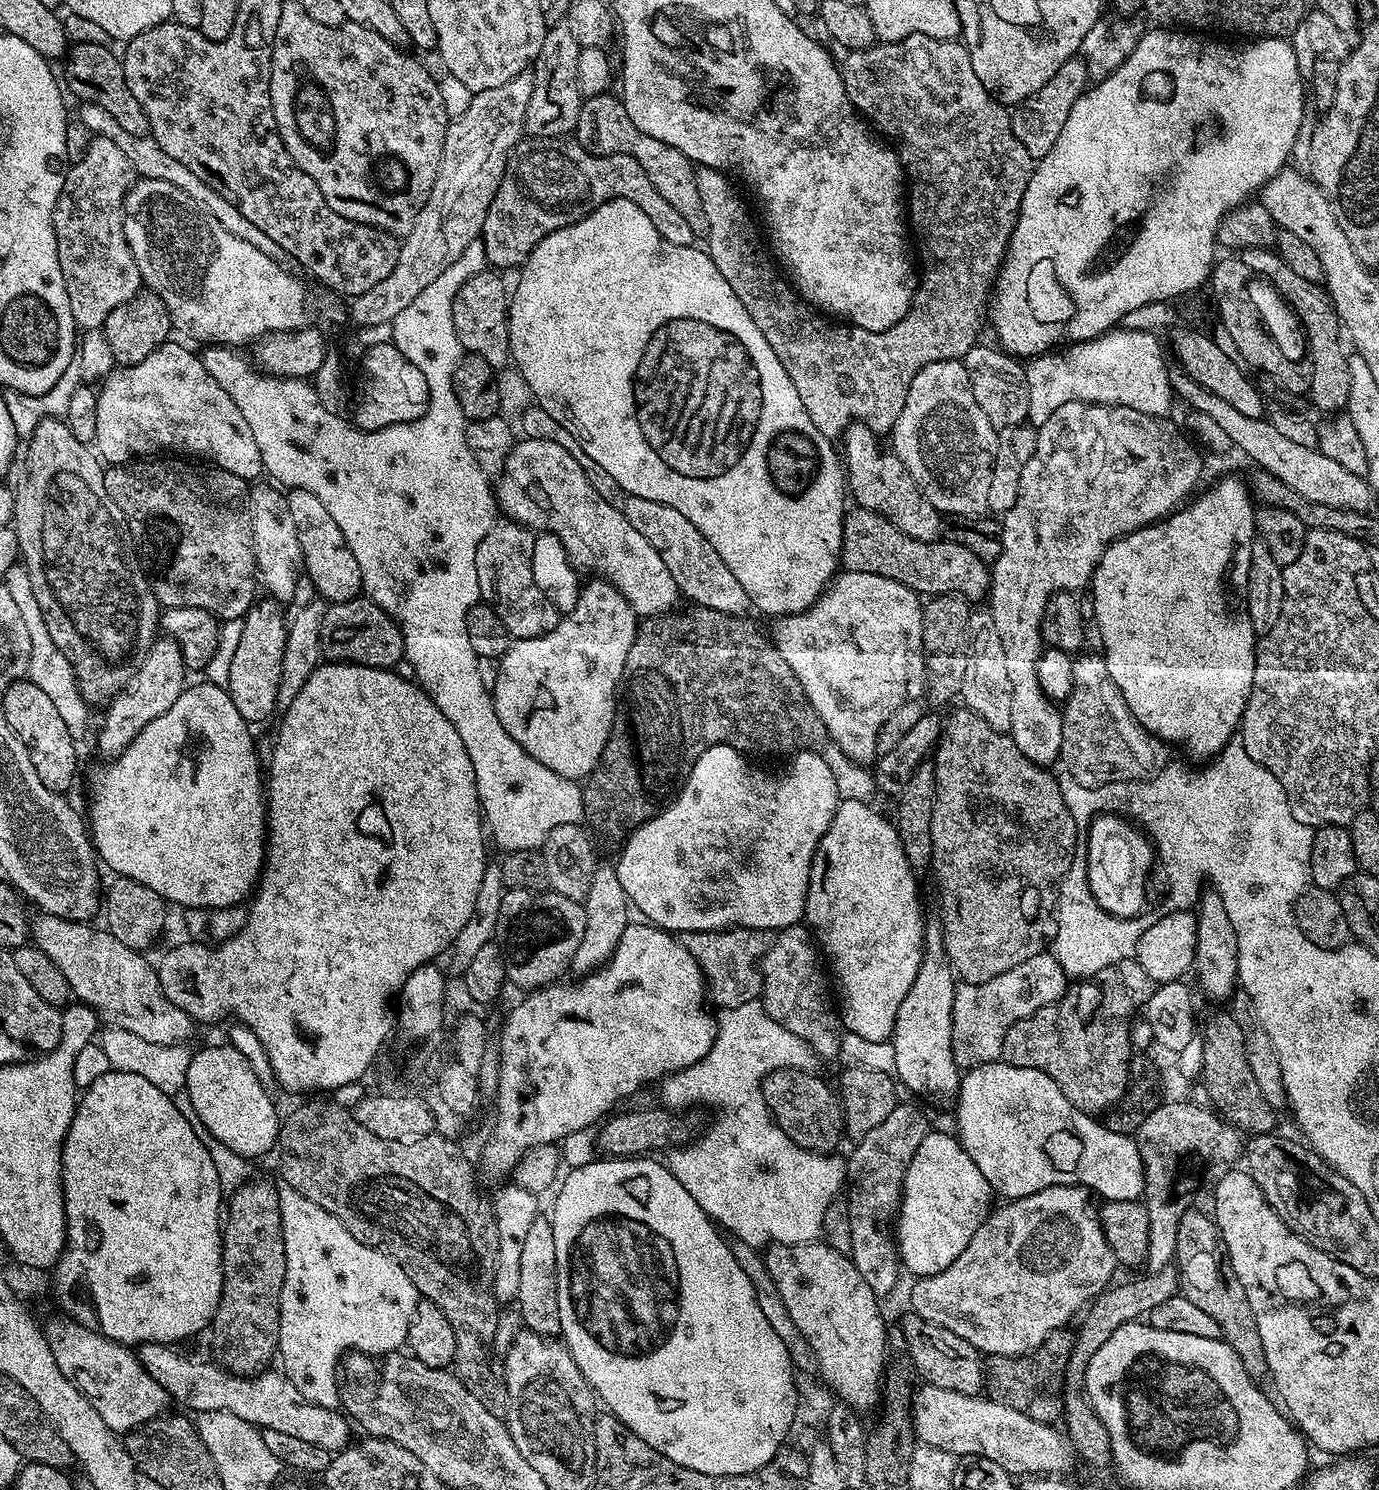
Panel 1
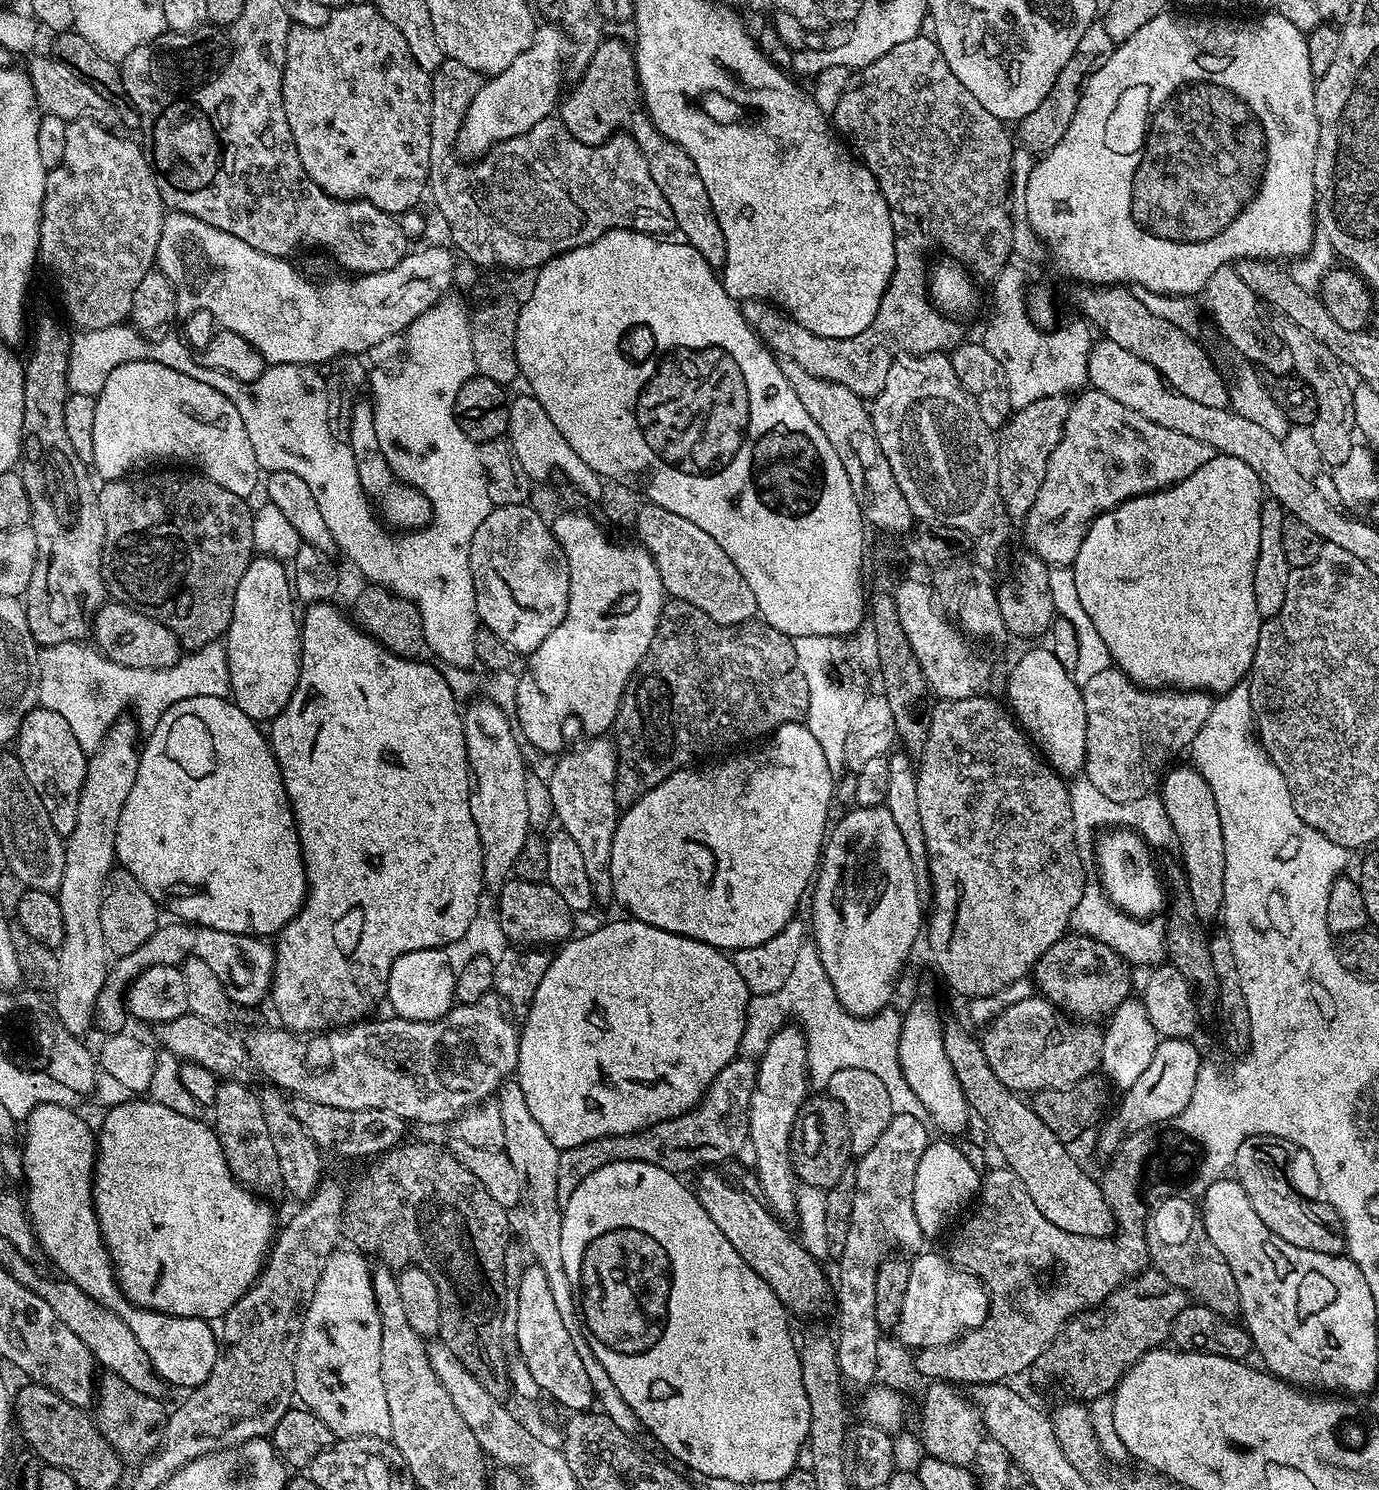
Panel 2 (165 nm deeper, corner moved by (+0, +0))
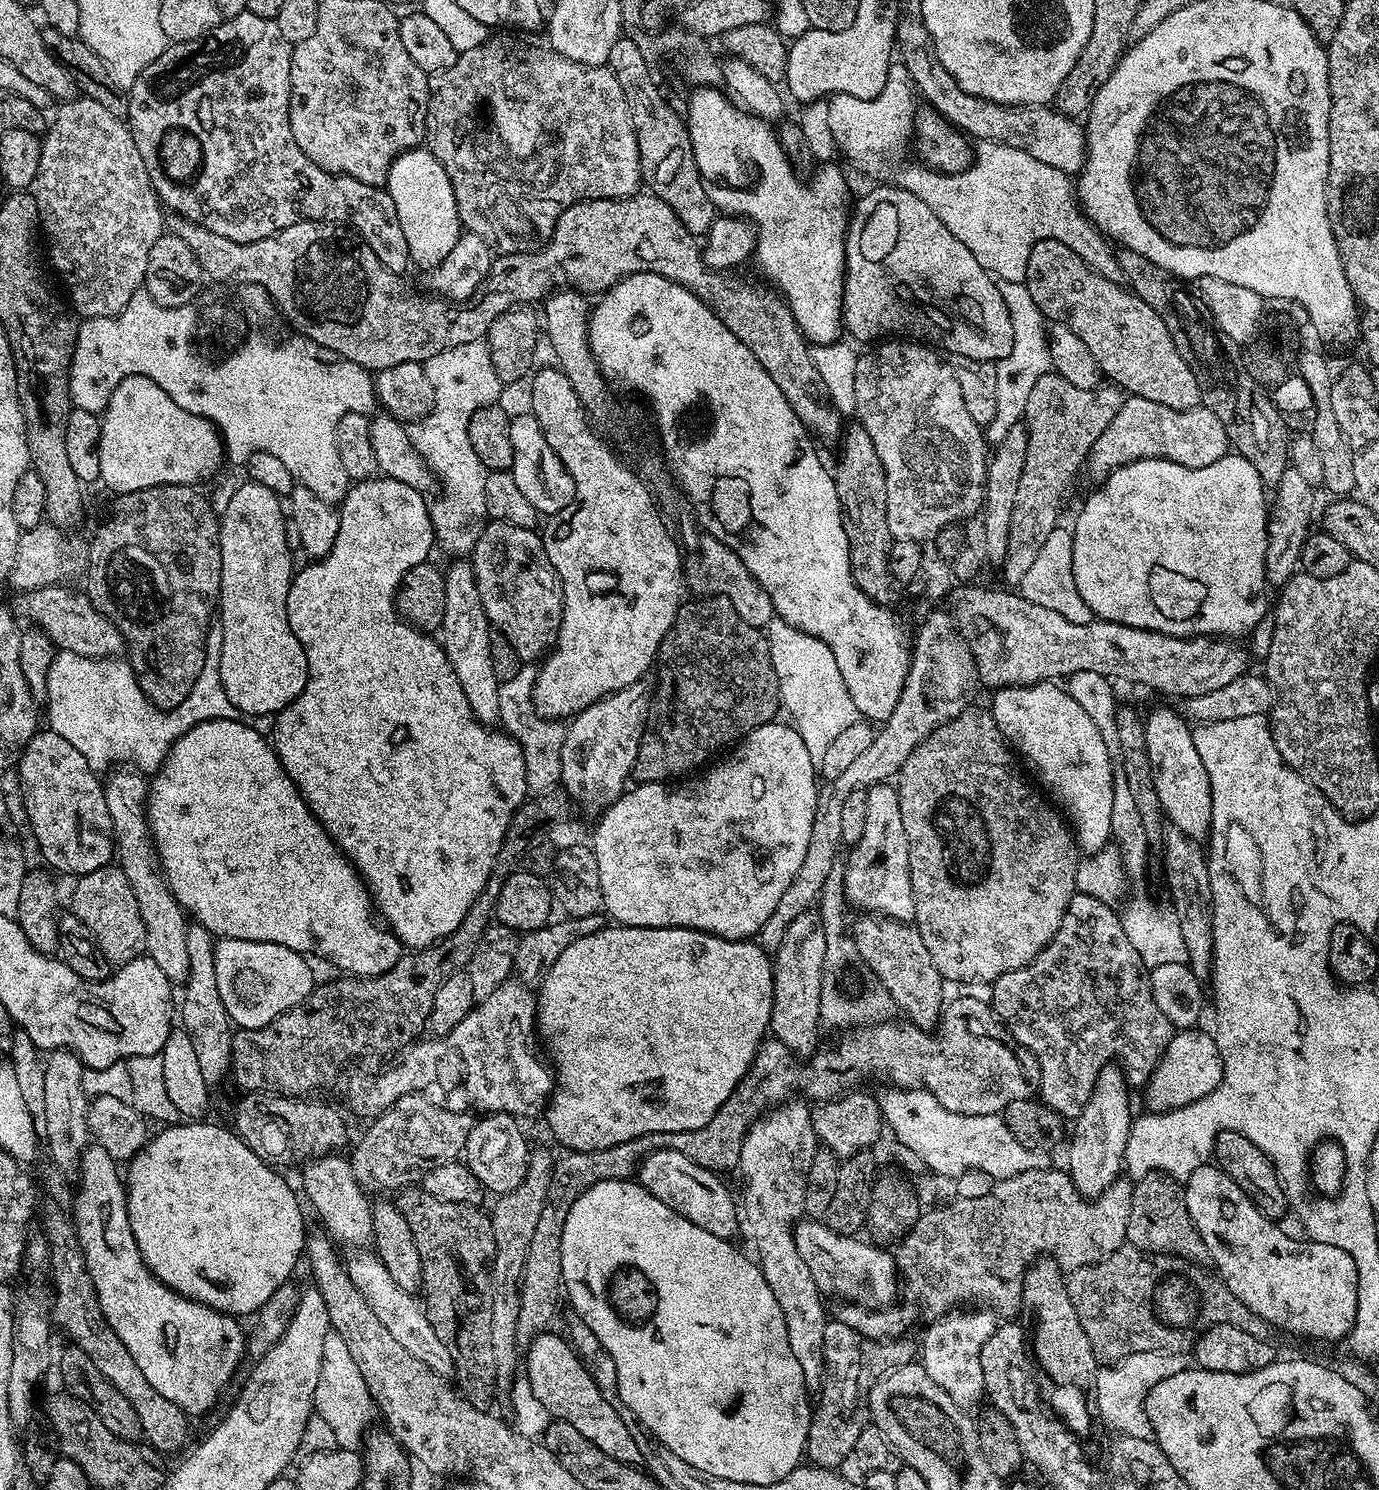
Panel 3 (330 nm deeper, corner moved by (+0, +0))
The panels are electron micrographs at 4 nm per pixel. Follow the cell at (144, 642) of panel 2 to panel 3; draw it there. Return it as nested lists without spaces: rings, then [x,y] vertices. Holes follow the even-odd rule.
[[[64,587],[39,588],[17,595],[15,611],[21,617],[24,615],[29,625],[39,626],[60,652],[73,652],[95,660],[119,657],[125,651],[126,645],[114,622],[110,622],[110,618],[106,618],[96,609],[94,602],[90,602],[87,591],[71,592]]]

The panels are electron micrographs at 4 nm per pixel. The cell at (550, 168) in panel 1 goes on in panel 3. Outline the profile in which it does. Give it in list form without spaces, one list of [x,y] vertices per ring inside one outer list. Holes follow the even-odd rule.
[[[489,35],[483,44],[474,46],[474,50],[459,53],[454,66],[435,73],[428,82],[426,114],[426,147],[434,154],[434,158],[438,158],[438,162],[442,162],[442,170],[446,170],[446,178],[450,178],[463,231],[478,234],[478,238],[485,240],[489,248],[500,254],[535,252],[537,248],[547,244],[558,218],[579,200],[617,200],[623,196],[635,196],[642,188],[638,140],[632,117],[633,104],[626,98],[622,86],[618,86],[618,78],[612,73],[612,69],[607,66],[591,68],[589,64],[579,64],[547,47],[539,48],[536,44],[515,40],[512,36],[515,35]]]

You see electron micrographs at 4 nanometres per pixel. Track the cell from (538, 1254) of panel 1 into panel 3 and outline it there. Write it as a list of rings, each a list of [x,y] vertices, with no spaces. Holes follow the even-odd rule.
[[[539,1333],[527,1345],[529,1348],[524,1374],[532,1386],[532,1394],[552,1418],[570,1422],[570,1426],[574,1426],[574,1430],[578,1430],[582,1438],[594,1442],[594,1446],[598,1446],[602,1454],[623,1464],[639,1465],[640,1448],[632,1437],[633,1429],[628,1428],[620,1417],[620,1408],[606,1402],[602,1390],[598,1390],[594,1378],[590,1378],[586,1366],[580,1361],[580,1355],[572,1348],[571,1343],[563,1335],[560,1337],[550,1333]]]

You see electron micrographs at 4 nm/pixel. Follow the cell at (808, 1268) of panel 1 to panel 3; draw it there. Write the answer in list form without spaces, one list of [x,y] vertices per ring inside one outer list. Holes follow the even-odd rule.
[[[678,1150],[651,1152],[638,1169],[638,1182],[650,1190],[654,1198],[666,1202],[666,1206],[694,1222],[694,1226],[702,1226],[702,1230],[710,1230],[710,1234],[723,1240],[732,1240],[735,1232],[742,1228],[742,1220],[738,1215],[737,1201],[735,1204],[728,1197],[728,1188],[720,1180],[723,1179],[712,1169],[695,1164]]]

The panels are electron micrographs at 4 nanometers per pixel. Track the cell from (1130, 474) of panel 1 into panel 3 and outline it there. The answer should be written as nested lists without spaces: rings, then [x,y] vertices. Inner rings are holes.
[[[1129,395],[1118,410],[1118,414],[1114,414],[1110,426],[1106,426],[1106,430],[1102,430],[1102,438],[1098,438],[1098,442],[1094,442],[1088,455],[1086,472],[1089,472],[1096,479],[1096,482],[1103,482],[1115,468],[1121,468],[1130,462],[1169,460],[1178,466],[1201,468],[1202,466],[1210,466],[1210,462],[1218,462],[1223,456],[1229,455],[1229,452],[1230,445],[1226,430],[1222,429],[1218,417],[1208,408],[1201,406],[1190,410],[1170,410],[1170,406],[1150,402],[1150,398]]]

